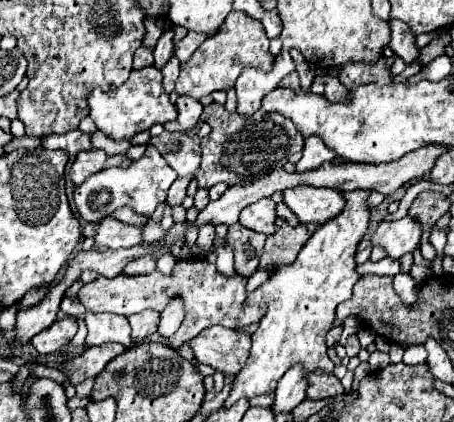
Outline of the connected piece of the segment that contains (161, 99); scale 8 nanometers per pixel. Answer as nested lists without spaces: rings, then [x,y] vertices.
[[[154,66],[132,70],[130,78],[116,90],[102,92],[100,88],[88,94],[88,116],[94,120],[96,128],[112,140],[130,140],[132,136],[150,130],[154,124],[164,124],[176,120],[176,108],[170,104],[168,94],[162,88],[162,72]]]

